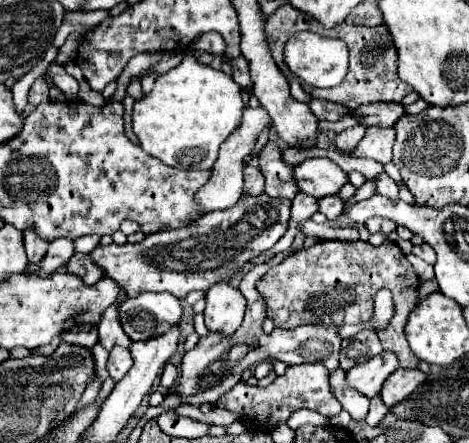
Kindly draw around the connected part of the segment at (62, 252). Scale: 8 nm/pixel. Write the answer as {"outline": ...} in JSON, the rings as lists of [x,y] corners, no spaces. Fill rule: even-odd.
{"outline":[[[55,239],[49,243],[49,249],[47,249],[47,255],[37,263],[37,265],[27,265],[25,273],[37,273],[37,271],[43,271],[47,275],[55,273],[61,265],[65,265],[71,255],[75,253],[75,247],[73,247],[73,241],[69,239]]]}

